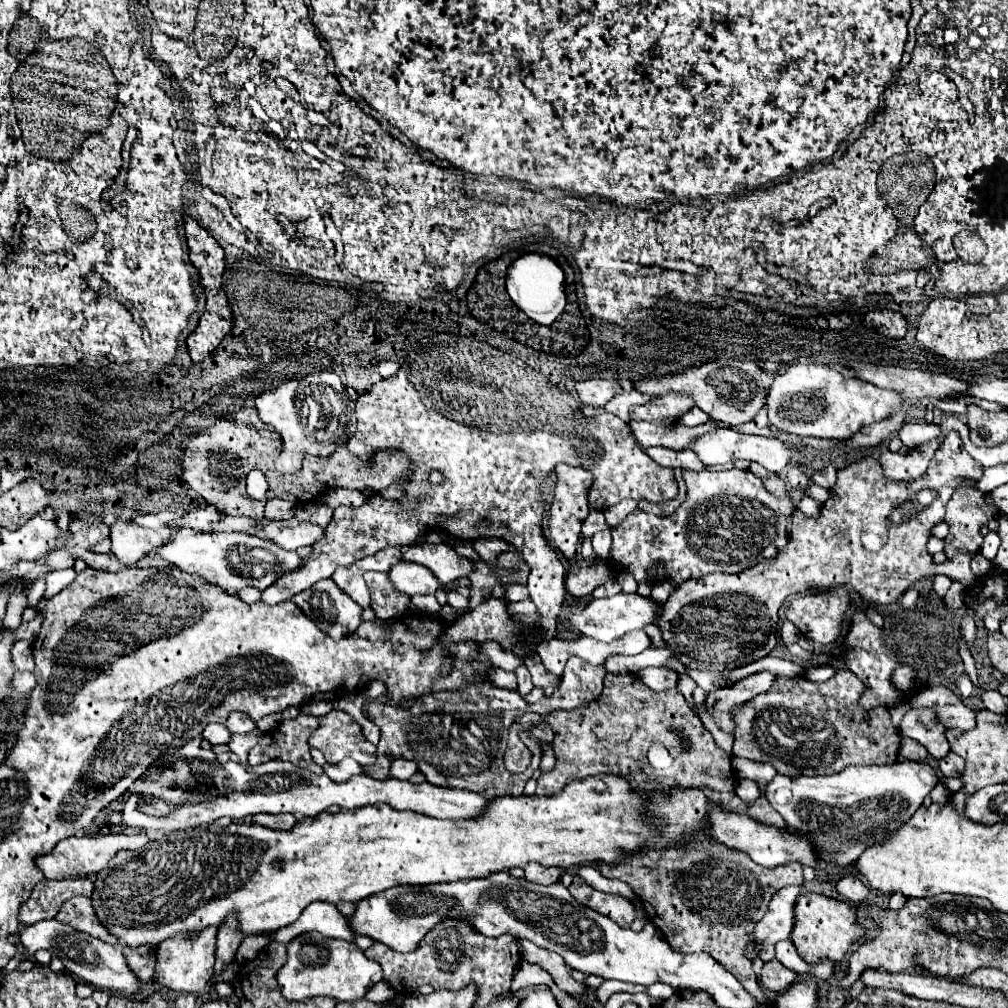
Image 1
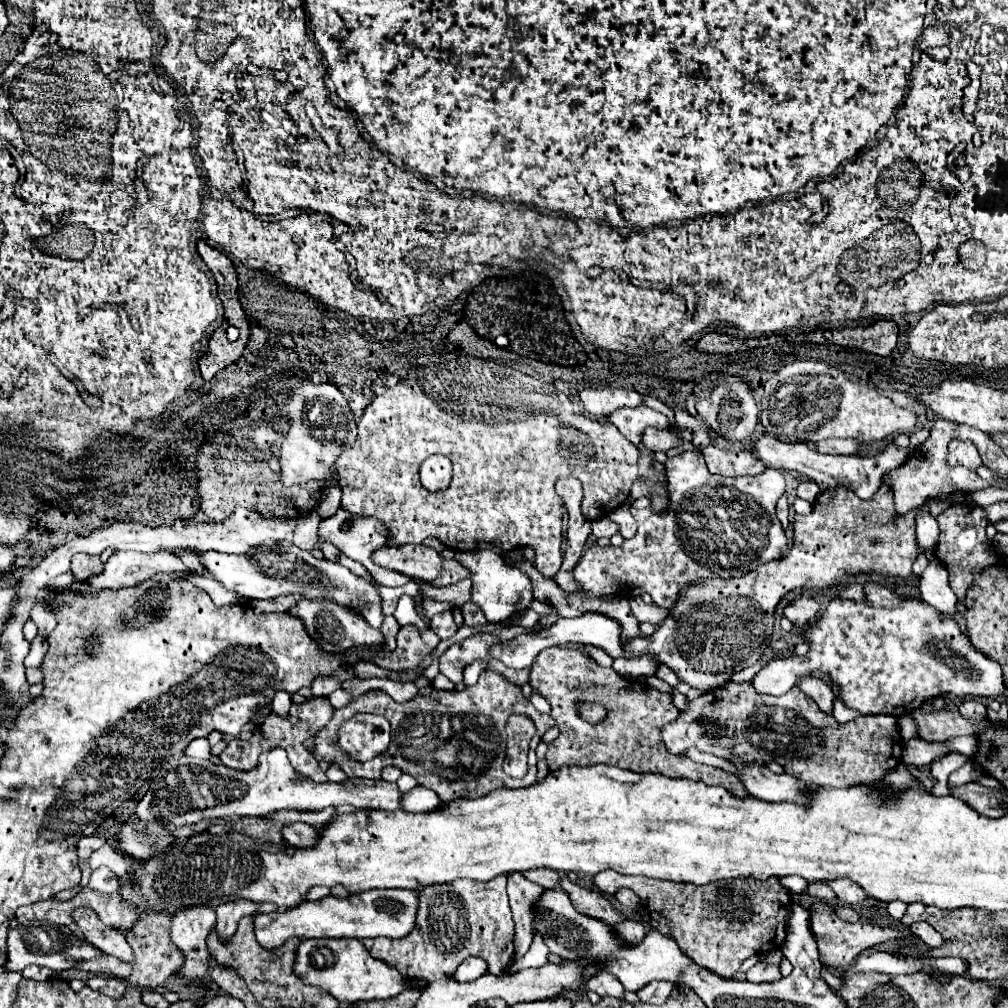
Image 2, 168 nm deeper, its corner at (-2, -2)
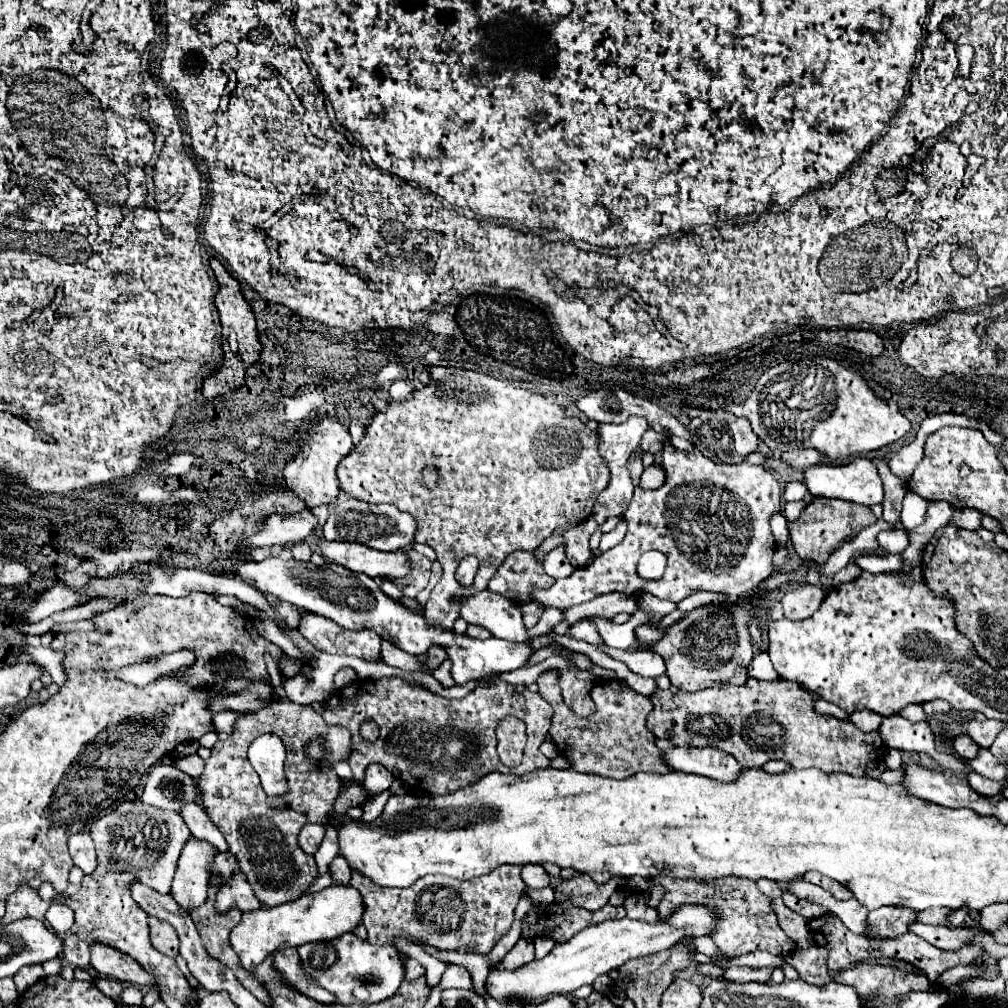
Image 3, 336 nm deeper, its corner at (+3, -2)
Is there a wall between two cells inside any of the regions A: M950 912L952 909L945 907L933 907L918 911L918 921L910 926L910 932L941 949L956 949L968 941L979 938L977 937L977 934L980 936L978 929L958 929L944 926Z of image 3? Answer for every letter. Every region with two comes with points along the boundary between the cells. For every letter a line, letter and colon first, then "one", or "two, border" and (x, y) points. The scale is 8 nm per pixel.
A: two, border (917, 921), (930, 924), (943, 925)

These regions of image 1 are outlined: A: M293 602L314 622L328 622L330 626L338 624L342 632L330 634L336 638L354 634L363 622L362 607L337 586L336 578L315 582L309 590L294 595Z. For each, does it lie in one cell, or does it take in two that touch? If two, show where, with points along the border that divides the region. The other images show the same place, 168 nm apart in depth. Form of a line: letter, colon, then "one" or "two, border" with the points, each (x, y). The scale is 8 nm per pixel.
A: one

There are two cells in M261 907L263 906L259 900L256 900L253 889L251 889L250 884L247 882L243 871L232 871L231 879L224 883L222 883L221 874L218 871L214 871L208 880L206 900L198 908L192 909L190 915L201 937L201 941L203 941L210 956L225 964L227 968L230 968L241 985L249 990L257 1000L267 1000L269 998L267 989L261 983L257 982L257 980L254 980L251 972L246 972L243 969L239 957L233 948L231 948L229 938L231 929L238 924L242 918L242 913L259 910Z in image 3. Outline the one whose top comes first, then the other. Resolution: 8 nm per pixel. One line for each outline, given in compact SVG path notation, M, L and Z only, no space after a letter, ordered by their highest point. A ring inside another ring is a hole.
M214 871L208 880L207 898L198 908L194 908L190 911L191 918L194 921L196 930L201 937L201 941L203 941L210 956L225 964L227 968L230 968L235 974L235 977L240 981L241 985L249 990L257 1000L267 1000L267 998L269 998L267 989L263 987L261 983L257 982L257 980L254 980L251 972L246 972L246 970L243 969L239 957L233 948L231 948L229 938L231 929L238 924L242 918L242 913L238 908L230 908L230 910L226 910L226 912L218 913L215 903L220 885L222 885L221 874L219 874L218 871Z
M232 871L231 879L219 887L215 907L218 913L226 912L230 908L238 908L241 913L247 913L263 906L256 900L244 872Z

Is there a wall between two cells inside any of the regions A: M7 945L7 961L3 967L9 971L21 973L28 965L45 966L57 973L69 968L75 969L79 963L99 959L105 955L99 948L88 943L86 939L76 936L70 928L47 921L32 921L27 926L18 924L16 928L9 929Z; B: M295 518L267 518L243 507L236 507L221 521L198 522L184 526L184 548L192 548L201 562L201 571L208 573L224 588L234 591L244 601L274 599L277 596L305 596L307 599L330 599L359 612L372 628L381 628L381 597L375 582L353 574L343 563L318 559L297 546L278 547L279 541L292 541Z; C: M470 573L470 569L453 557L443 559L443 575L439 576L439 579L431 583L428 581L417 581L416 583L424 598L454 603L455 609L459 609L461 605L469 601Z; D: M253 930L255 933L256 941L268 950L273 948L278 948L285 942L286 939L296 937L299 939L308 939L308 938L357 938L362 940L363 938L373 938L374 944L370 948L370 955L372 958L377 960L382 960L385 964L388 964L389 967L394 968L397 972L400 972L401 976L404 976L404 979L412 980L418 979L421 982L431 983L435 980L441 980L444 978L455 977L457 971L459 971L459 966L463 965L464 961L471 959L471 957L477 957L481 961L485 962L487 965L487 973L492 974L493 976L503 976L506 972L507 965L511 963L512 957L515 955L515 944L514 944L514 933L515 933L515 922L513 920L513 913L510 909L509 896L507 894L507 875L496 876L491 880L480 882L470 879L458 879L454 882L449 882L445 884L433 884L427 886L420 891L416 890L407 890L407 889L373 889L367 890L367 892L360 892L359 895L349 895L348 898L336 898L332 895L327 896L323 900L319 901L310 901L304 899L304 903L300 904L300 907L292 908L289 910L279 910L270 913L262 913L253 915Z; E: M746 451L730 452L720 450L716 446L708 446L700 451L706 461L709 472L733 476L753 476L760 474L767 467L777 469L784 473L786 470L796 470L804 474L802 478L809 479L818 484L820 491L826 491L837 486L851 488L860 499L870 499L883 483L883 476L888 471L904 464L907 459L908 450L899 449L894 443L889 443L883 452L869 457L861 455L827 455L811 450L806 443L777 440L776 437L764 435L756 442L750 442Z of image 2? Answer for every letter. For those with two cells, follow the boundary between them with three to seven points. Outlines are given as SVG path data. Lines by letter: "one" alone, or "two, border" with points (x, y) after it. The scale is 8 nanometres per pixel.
A: one
B: two, border (274, 545), (252, 545), (241, 553), (196, 549), (193, 551)
C: two, border (469, 579), (461, 579), (458, 582), (445, 586), (431, 584)
D: two, border (419, 891), (418, 913), (414, 929), (403, 938), (389, 939), (379, 936), (374, 939)
E: two, border (746, 451), (750, 452), (766, 467)

